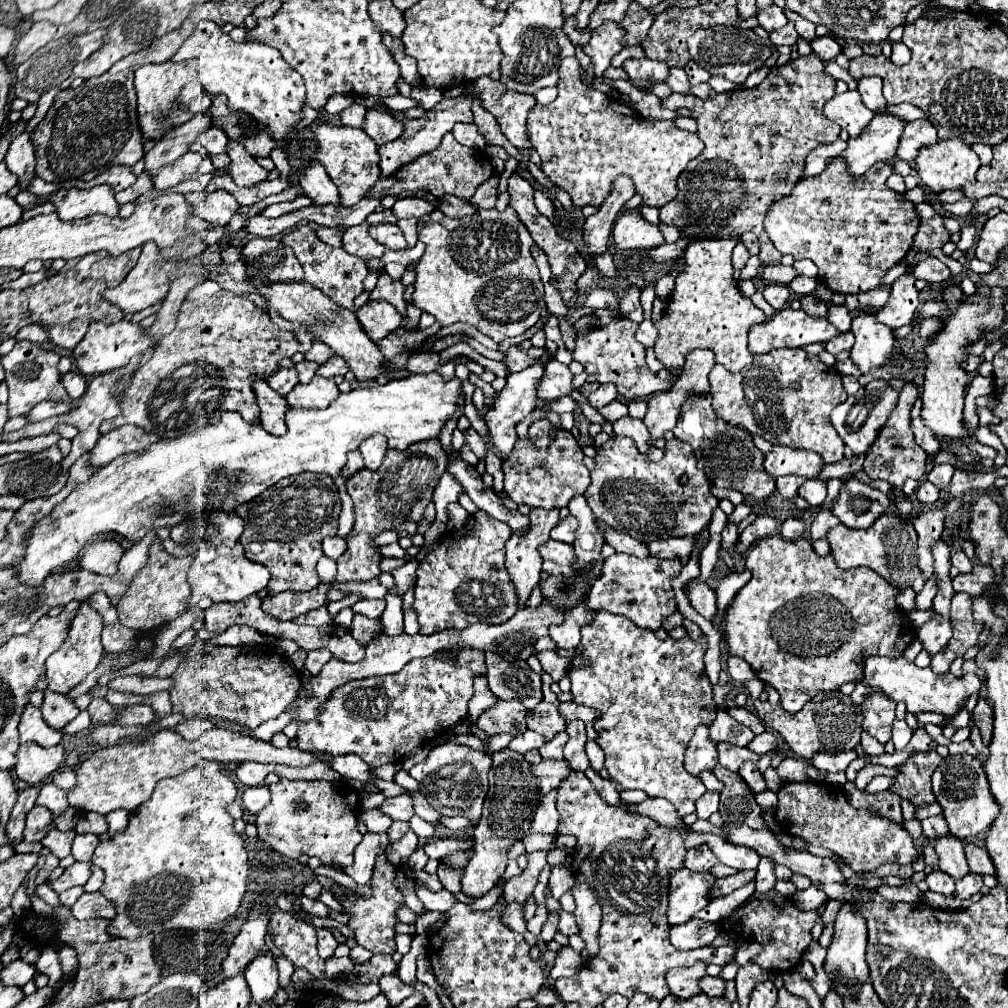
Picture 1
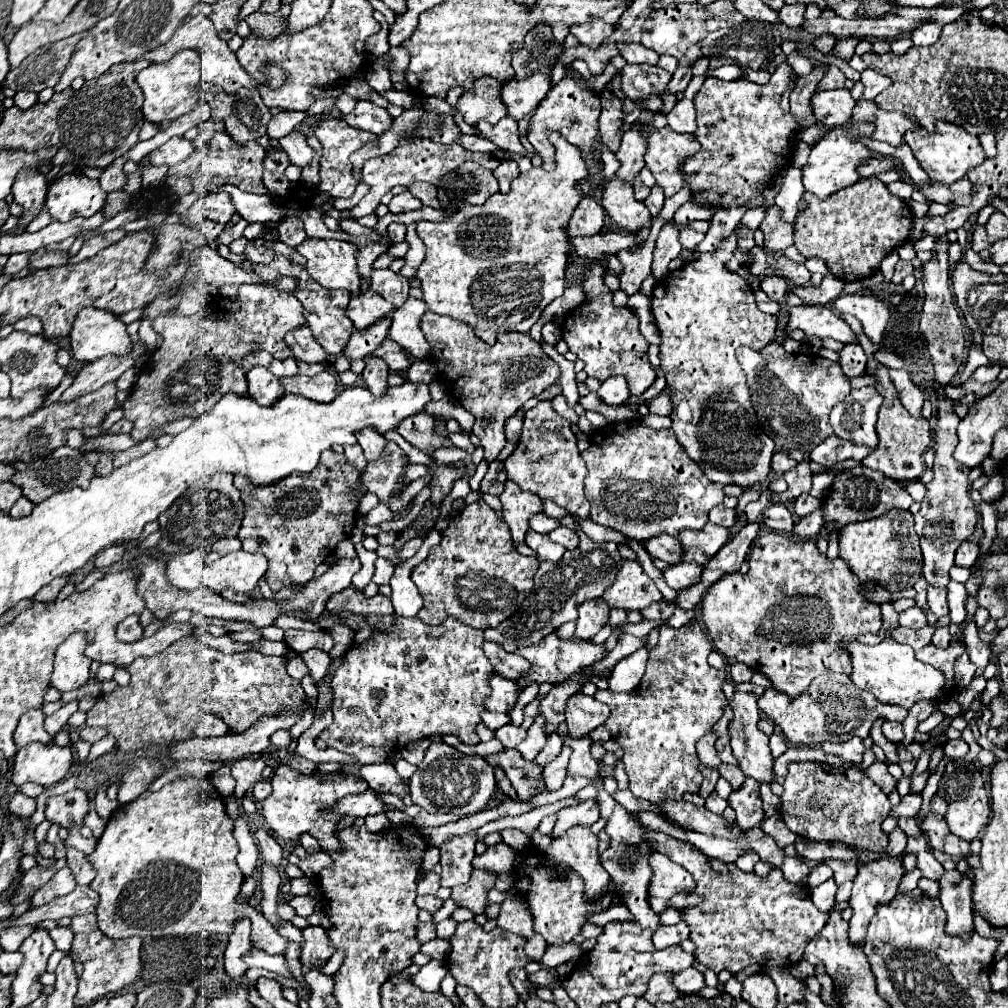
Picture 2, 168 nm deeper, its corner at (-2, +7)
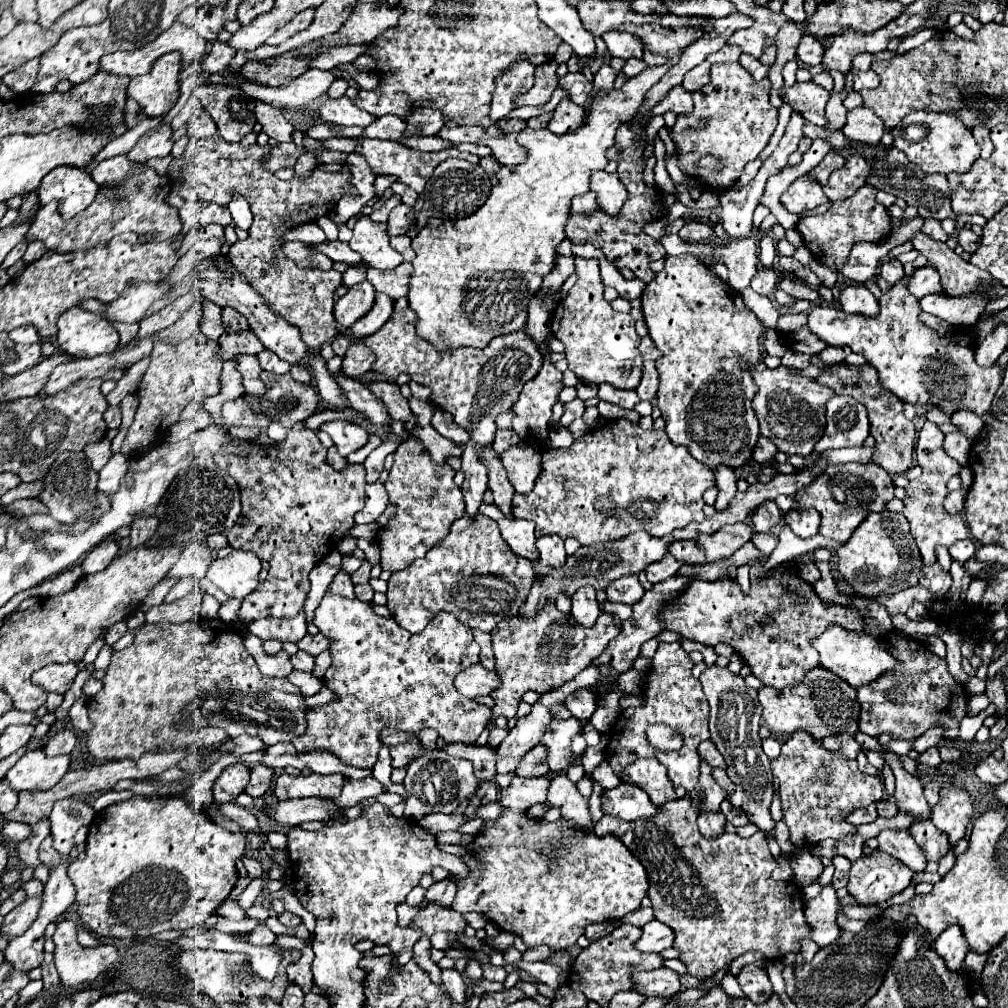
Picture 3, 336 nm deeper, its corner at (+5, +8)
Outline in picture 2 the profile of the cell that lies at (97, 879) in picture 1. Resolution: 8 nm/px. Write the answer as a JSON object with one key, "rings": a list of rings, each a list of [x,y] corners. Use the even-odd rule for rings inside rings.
{"rings":[[[67,848],[67,866],[77,878],[77,884],[91,884],[95,878],[95,868],[91,868],[91,862],[87,856],[75,848]]]}

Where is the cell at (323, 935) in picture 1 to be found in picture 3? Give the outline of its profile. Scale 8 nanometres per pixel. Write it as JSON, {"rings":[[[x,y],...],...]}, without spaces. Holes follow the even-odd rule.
{"rings":[[[306,943],[304,949],[302,949],[300,961],[296,961],[294,965],[288,967],[288,979],[290,979],[292,983],[296,983],[298,987],[302,987],[304,993],[308,993],[310,987],[312,987],[312,969],[310,969],[310,967],[312,967],[312,959],[314,959],[314,955],[312,955],[312,945]]]}

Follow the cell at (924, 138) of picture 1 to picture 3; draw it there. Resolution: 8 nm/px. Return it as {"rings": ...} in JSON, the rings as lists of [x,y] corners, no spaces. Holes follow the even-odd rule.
{"rings":[[[860,107],[860,109],[848,111],[842,133],[846,135],[846,139],[876,145],[886,133],[886,127],[876,113],[872,113],[868,107]]]}

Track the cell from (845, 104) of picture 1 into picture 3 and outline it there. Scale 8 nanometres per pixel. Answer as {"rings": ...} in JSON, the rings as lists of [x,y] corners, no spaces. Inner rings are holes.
{"rings":[[[812,81],[810,83],[794,83],[784,93],[780,89],[778,95],[794,111],[800,111],[800,115],[804,115],[806,121],[810,121],[814,125],[826,125],[824,107],[828,103],[830,93],[824,87],[820,87],[820,85],[812,83]]]}

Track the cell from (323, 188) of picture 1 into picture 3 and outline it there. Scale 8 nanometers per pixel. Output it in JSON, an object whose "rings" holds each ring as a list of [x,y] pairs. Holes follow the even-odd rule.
{"rings":[[[254,99],[254,111],[256,111],[256,121],[262,125],[262,131],[278,141],[278,143],[284,143],[284,141],[292,141],[292,131],[294,127],[284,119],[284,115],[270,103],[264,103],[260,99]]]}

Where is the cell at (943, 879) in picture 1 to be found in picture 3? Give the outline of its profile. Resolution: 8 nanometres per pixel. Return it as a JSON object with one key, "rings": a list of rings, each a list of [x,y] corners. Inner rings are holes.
{"rings":[[[886,829],[876,839],[878,839],[880,849],[884,853],[890,853],[892,857],[900,859],[912,871],[924,871],[924,867],[926,867],[924,853],[914,843],[914,839],[912,839],[912,835],[908,831],[890,831],[890,829]]]}

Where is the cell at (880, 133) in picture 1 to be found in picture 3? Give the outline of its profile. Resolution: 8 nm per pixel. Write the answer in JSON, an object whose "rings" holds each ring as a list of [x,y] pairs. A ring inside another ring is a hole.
{"rings":[[[800,177],[796,179],[788,191],[780,197],[780,203],[790,211],[790,213],[806,213],[806,211],[812,211],[814,207],[822,205],[824,201],[828,201],[828,197],[822,193],[822,187],[808,179],[808,177]]]}

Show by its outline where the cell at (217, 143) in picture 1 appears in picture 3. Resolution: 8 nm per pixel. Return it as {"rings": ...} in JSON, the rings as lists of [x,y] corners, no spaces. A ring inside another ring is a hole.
{"rings":[[[208,113],[194,115],[188,121],[188,135],[190,137],[208,137],[208,135],[214,135],[214,133],[216,133],[216,125],[212,123]]]}

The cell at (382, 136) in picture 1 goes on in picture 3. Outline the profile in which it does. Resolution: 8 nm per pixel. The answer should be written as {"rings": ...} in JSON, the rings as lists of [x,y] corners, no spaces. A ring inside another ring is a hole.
{"rings":[[[348,97],[342,99],[328,99],[318,107],[318,115],[324,121],[332,121],[338,125],[360,125],[368,127],[374,121],[374,115],[368,115],[366,111],[358,109]]]}

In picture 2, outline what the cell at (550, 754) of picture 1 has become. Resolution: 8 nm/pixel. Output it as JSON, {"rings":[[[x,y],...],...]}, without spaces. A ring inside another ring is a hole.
{"rings":[[[553,732],[553,734],[549,736],[549,740],[547,740],[545,748],[543,748],[543,750],[537,754],[535,762],[537,762],[537,764],[541,764],[541,766],[549,764],[553,758],[557,758],[557,756],[559,756],[561,746],[563,746],[563,740],[559,738],[559,734],[555,734],[555,732]]]}

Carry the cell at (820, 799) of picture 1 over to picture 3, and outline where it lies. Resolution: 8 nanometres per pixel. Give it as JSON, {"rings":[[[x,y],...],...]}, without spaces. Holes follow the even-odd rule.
{"rings":[[[796,731],[784,745],[778,759],[770,763],[772,775],[780,785],[784,823],[790,827],[790,841],[796,847],[808,847],[824,839],[844,839],[856,827],[846,823],[846,815],[858,807],[868,807],[884,795],[884,783],[878,775],[864,775],[856,761],[824,751],[822,743],[806,731]]]}

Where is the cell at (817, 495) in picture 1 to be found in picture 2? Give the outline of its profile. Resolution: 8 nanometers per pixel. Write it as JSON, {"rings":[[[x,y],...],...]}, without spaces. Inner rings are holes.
{"rings":[[[801,494],[797,500],[795,500],[795,514],[797,516],[807,516],[809,512],[813,512],[815,508],[821,506],[821,500],[819,498],[813,498],[811,494]]]}

